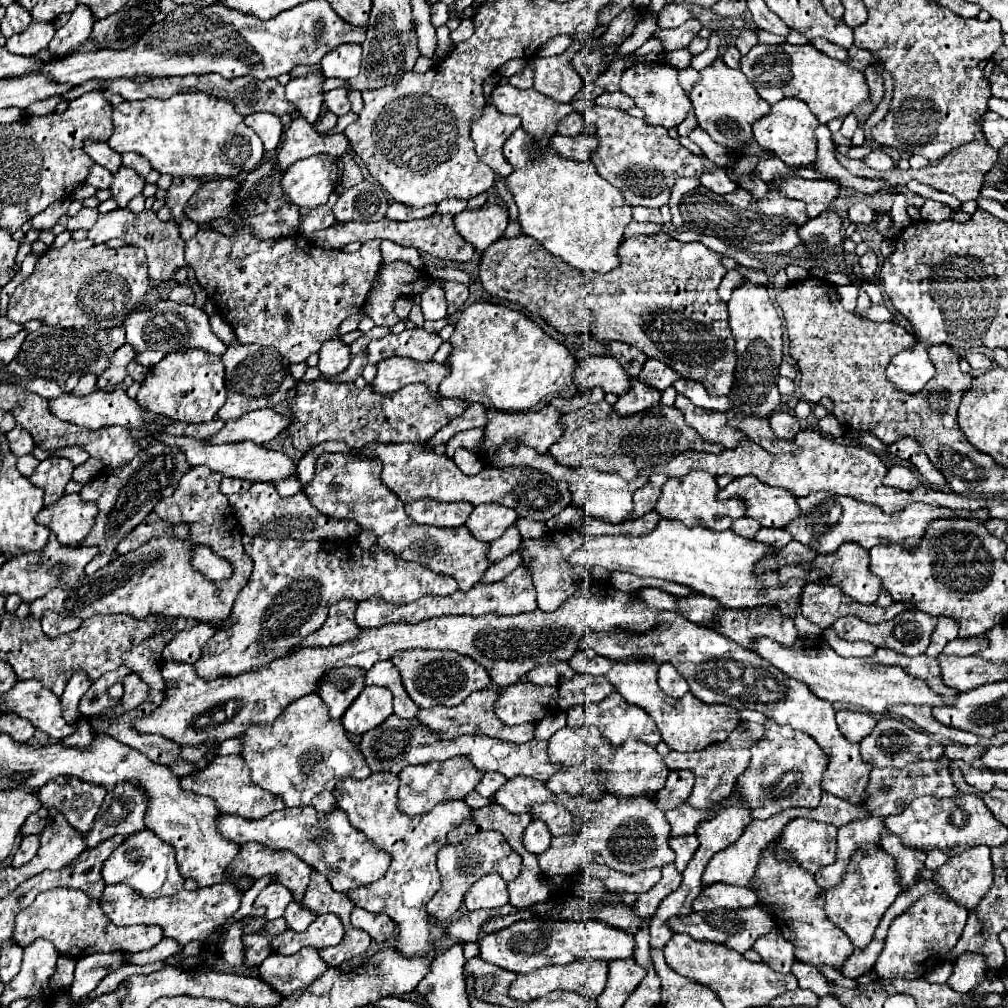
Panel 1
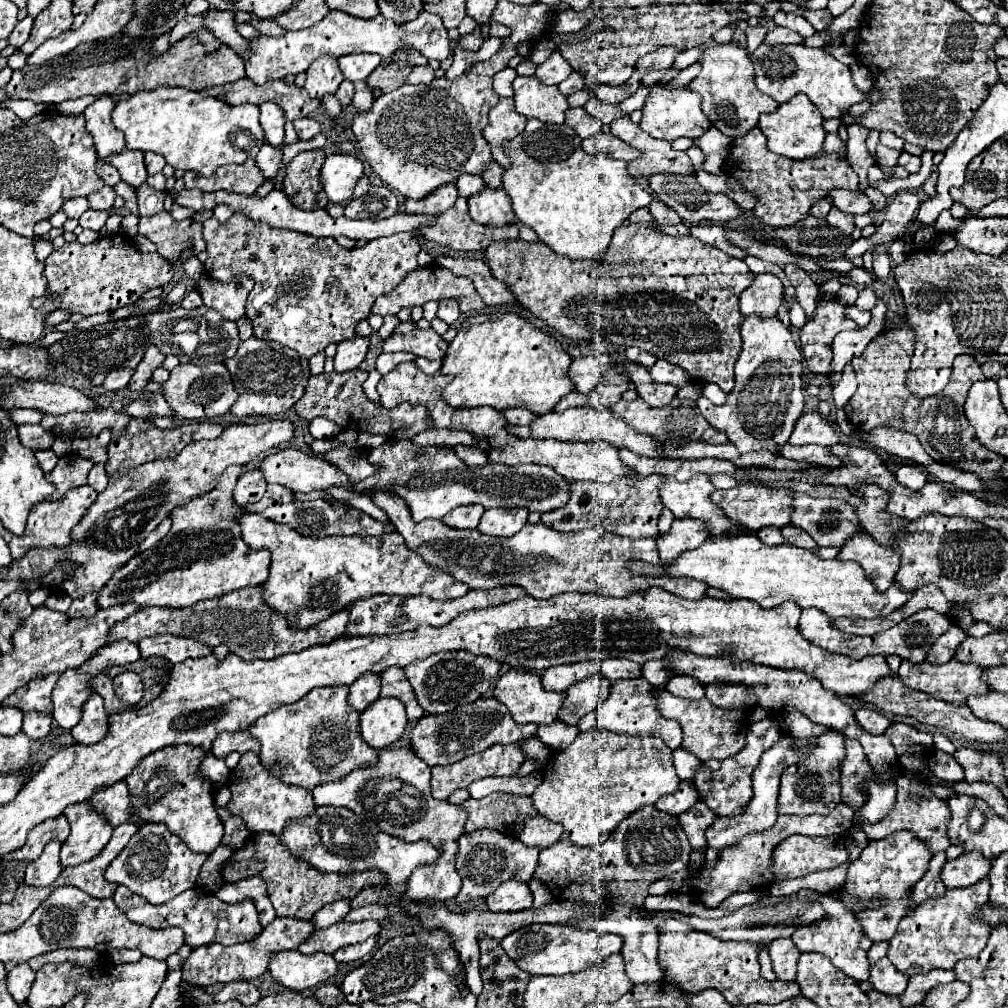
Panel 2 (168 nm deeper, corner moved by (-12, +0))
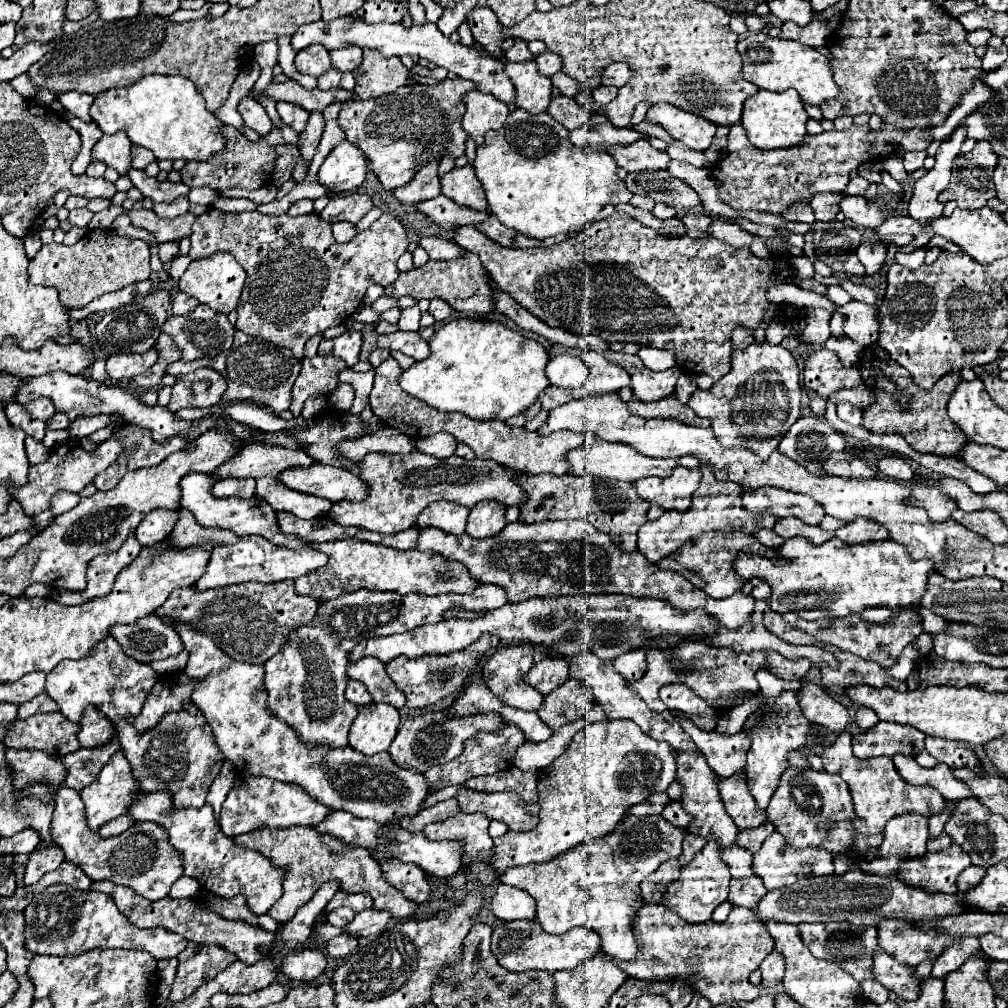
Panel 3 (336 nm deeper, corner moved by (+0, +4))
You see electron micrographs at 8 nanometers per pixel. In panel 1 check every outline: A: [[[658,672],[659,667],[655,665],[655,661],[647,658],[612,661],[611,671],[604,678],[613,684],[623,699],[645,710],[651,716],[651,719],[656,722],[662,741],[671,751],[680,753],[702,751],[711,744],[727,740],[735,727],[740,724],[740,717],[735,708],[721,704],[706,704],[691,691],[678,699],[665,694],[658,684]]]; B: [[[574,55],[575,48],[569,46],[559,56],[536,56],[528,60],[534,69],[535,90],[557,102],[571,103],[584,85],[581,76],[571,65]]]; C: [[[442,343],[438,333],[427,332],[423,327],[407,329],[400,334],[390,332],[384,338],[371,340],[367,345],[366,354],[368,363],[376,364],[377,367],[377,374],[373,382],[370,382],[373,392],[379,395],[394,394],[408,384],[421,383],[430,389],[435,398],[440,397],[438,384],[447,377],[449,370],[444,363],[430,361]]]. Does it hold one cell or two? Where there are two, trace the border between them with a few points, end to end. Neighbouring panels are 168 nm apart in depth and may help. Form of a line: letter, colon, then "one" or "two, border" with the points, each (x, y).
A: one
B: one
C: two, border (429, 361), (416, 361), (405, 356), (389, 356), (384, 357), (376, 364)

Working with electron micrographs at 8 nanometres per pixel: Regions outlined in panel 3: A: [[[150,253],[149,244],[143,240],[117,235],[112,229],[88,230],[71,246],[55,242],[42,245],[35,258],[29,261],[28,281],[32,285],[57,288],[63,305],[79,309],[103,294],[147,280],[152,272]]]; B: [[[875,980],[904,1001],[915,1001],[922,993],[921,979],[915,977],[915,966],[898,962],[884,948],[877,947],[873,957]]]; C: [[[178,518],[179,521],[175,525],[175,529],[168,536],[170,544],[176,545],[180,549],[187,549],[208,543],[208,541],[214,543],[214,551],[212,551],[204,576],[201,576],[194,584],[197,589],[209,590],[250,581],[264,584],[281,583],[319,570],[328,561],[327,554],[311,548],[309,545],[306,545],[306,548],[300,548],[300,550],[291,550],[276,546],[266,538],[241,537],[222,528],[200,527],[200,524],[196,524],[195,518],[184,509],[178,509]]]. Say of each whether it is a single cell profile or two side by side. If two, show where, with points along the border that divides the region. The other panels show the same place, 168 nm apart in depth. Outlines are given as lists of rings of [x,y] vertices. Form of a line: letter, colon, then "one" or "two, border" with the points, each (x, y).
A: one
B: one
C: one

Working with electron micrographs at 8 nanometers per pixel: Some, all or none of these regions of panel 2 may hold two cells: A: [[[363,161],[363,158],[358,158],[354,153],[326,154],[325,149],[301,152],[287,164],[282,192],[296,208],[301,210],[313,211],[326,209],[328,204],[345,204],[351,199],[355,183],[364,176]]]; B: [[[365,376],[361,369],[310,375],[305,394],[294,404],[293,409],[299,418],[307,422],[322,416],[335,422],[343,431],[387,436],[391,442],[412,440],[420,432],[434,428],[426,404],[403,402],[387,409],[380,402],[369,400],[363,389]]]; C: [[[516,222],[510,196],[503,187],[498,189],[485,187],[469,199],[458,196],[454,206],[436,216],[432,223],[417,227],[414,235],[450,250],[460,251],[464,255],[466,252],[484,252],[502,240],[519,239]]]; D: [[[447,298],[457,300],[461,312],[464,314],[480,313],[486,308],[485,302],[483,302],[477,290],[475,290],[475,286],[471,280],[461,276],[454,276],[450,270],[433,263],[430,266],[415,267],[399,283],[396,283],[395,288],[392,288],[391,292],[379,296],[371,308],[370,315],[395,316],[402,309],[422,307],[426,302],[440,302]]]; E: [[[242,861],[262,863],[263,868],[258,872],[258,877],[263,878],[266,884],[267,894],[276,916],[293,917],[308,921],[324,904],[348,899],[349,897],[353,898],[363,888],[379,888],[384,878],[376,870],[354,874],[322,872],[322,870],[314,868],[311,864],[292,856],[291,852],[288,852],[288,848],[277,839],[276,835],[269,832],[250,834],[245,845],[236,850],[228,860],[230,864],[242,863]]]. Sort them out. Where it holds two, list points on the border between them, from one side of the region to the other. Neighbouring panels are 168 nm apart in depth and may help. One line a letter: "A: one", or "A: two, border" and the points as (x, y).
A: two, border (327, 154), (320, 165), (318, 176), (319, 185), (329, 203)
B: one
C: two, border (467, 199), (467, 213), (477, 223), (484, 226), (515, 223)
D: one
E: one

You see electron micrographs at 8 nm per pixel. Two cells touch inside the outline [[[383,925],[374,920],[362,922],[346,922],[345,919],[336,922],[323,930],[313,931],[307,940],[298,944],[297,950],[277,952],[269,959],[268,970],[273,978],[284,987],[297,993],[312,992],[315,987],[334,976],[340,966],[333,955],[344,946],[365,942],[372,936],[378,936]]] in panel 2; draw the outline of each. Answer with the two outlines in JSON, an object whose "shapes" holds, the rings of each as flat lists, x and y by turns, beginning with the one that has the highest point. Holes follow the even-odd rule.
{"shapes":[[[345,919,336,922,323,930,313,931,307,940,298,944,297,950,301,954,325,952,334,954,339,948,365,942,372,936,378,936,383,925,374,920,362,922,346,922]],[[298,950,277,952,269,959,268,970,284,987,297,993,312,992,334,976,340,966,331,954,301,954]]]}

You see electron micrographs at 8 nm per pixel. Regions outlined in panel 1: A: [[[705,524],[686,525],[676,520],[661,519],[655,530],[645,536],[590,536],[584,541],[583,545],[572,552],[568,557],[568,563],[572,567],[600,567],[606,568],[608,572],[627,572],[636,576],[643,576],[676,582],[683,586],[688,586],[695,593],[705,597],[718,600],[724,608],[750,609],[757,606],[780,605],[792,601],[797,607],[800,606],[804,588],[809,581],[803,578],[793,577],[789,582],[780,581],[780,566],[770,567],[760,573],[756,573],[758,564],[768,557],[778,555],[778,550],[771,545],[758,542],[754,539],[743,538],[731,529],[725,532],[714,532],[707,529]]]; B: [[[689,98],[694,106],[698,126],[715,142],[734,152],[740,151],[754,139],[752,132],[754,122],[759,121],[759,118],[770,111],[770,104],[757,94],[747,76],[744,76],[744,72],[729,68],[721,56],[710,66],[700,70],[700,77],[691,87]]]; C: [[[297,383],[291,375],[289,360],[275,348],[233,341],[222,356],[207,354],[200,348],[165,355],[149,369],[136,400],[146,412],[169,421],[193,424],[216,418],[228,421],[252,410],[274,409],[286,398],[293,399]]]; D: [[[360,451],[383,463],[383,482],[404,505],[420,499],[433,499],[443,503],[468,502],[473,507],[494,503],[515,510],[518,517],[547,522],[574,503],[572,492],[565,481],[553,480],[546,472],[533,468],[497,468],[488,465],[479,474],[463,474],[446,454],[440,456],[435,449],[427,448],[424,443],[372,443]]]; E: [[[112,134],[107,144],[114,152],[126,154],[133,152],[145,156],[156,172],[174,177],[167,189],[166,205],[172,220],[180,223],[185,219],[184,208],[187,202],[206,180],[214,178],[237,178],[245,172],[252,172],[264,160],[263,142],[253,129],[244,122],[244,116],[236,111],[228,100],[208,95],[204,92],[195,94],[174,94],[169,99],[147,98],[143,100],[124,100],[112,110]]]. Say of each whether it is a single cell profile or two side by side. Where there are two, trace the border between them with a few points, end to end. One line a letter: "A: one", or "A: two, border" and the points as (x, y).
A: one
B: one
C: two, border (220, 356), (224, 367), (225, 401), (216, 412), (216, 417)
D: one
E: two, border (174, 177), (177, 175), (191, 175), (196, 178), (206, 179)

